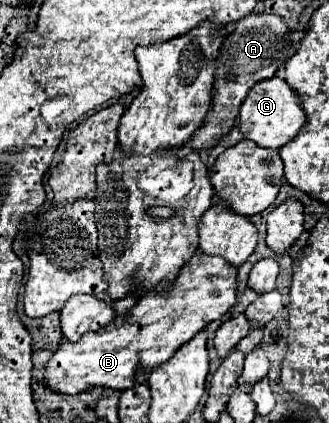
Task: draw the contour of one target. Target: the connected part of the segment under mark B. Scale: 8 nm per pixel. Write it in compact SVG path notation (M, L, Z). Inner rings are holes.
M194 253L168 289L148 291L126 317L116 317L108 327L70 342L63 338L46 365L44 383L58 393L82 393L94 385L130 389L138 369L152 371L174 351L198 335L210 321L220 319L236 303L236 269L222 257Z

